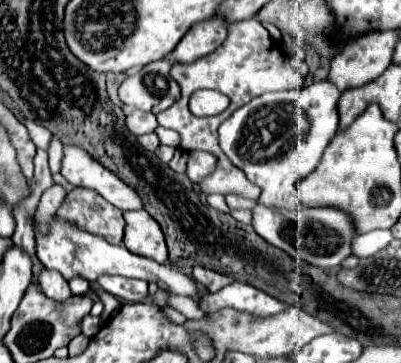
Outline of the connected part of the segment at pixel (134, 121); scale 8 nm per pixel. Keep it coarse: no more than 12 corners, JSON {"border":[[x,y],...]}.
{"border":[[133,110],[125,116],[131,134],[141,136],[157,128],[151,112]]}

